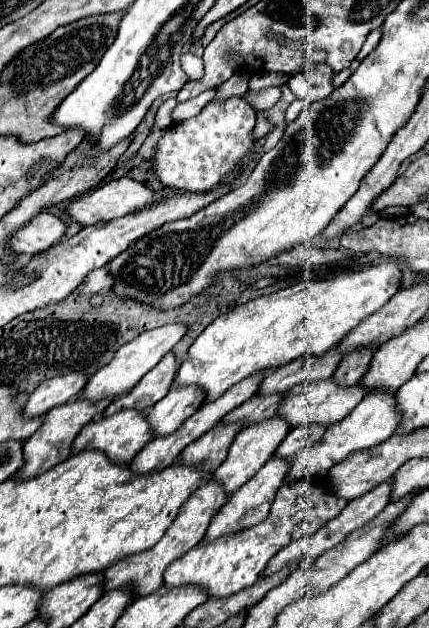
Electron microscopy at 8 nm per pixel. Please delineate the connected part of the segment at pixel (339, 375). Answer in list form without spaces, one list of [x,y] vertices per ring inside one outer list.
[[[366,347],[366,349],[360,349],[360,351],[346,355],[340,361],[338,369],[334,371],[332,379],[338,381],[338,385],[344,385],[344,387],[356,385],[362,379],[362,375],[366,373],[370,359],[372,359],[372,347]]]

